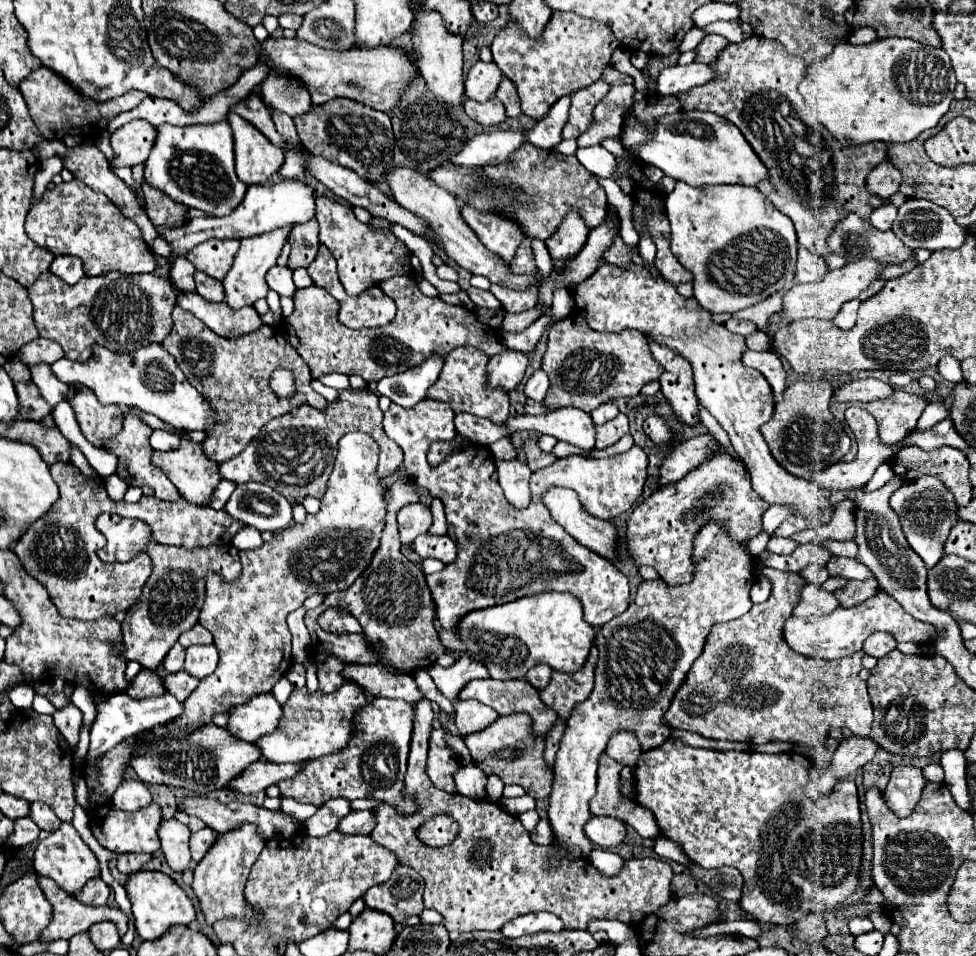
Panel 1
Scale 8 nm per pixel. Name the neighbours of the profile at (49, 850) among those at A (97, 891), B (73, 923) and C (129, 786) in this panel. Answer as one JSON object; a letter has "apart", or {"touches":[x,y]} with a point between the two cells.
{"A":{"touches":[85,883]},"B":{"touches":[57,884]},"C":"apart"}

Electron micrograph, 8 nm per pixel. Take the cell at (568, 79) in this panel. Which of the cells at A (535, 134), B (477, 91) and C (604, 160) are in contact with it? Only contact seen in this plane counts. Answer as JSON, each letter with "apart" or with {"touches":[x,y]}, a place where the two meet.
{"A":{"touches":[552,105]},"B":{"touches":[499,68]},"C":"apart"}

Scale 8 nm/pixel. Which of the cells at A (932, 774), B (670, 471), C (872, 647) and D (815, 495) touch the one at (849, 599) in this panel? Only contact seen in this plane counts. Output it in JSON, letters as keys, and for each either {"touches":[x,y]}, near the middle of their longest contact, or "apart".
{"A":"apart","B":"apart","C":"apart","D":"apart"}

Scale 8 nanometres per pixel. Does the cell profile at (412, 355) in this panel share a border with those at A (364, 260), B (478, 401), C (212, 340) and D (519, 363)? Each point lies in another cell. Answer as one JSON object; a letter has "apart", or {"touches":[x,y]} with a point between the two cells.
{"A":{"touches":[394,276]},"B":{"touches":[466,346]},"C":{"touches":[298,353]},"D":{"touches":[499,353]}}

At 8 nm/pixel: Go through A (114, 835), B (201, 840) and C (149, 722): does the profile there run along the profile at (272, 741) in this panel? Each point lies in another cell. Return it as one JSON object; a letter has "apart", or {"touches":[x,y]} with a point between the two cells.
{"A":"apart","B":"apart","C":"apart"}

